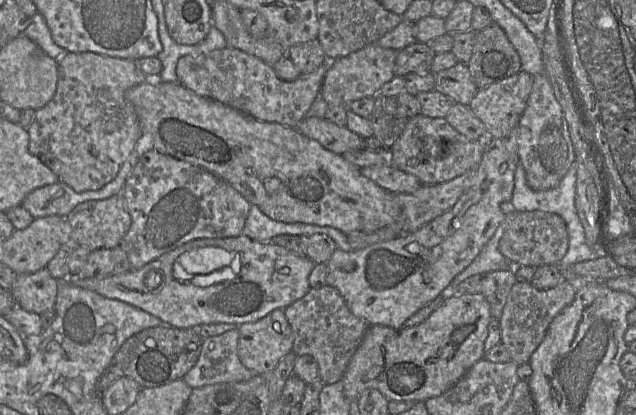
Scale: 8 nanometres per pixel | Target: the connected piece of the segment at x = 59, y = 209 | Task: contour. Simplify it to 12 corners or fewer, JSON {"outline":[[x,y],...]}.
{"outline":[[130,154],[99,190],[77,193],[56,182],[33,190],[23,206],[34,218],[67,217],[80,203],[122,192],[141,156]]}

